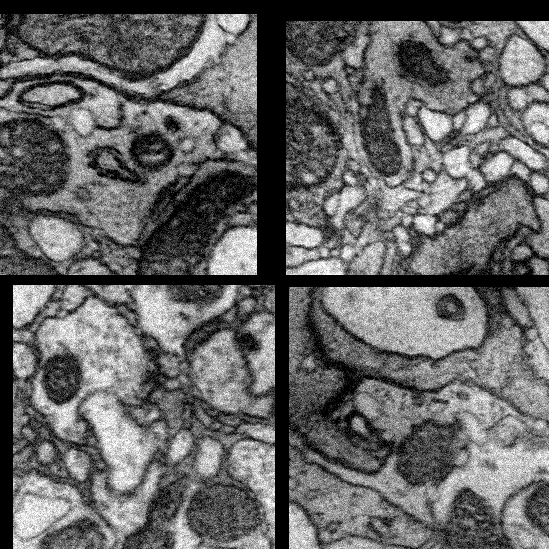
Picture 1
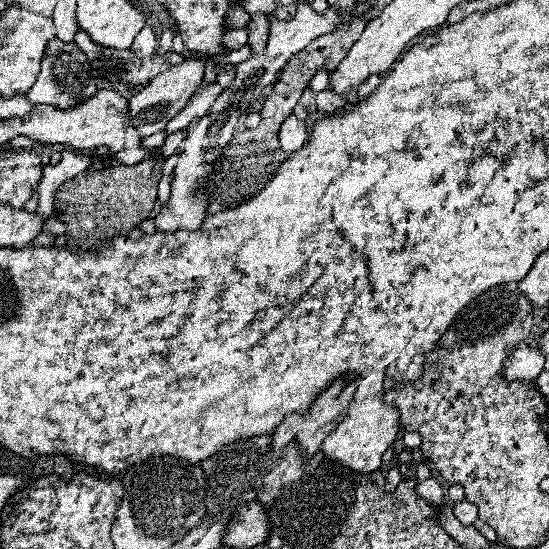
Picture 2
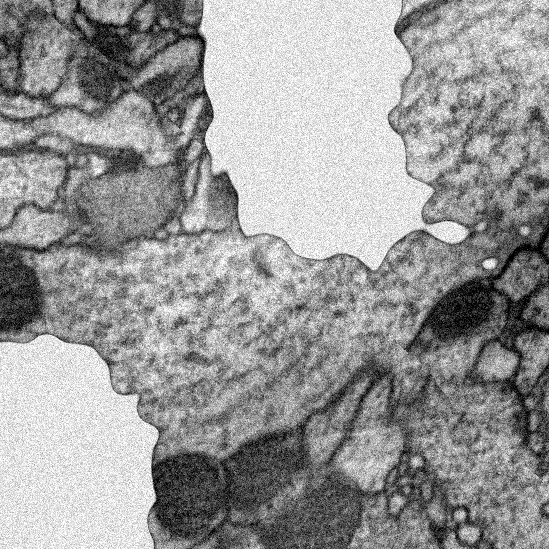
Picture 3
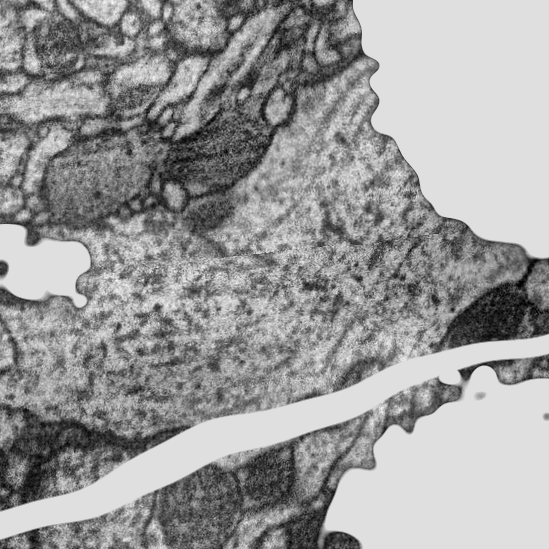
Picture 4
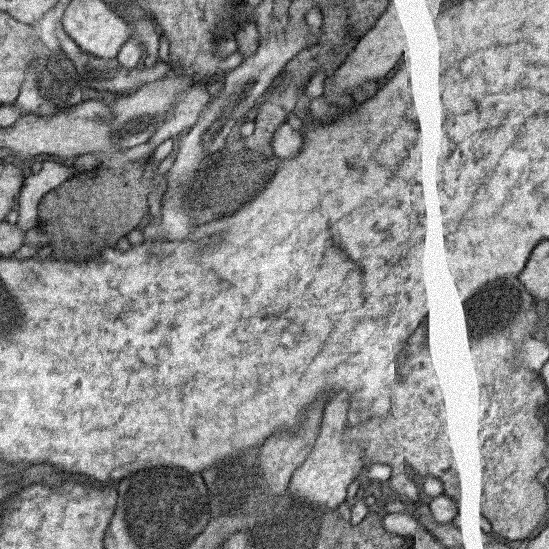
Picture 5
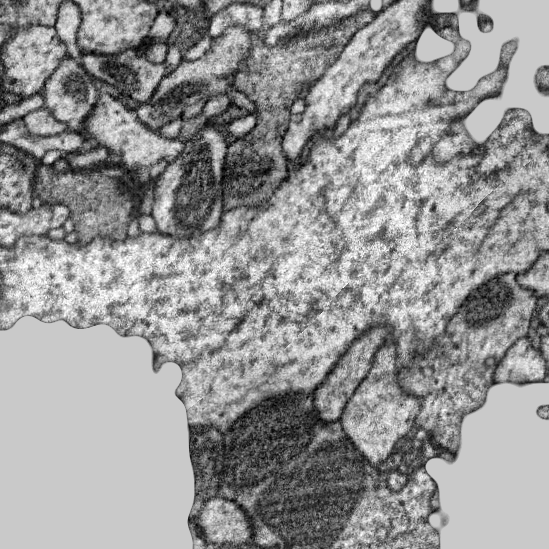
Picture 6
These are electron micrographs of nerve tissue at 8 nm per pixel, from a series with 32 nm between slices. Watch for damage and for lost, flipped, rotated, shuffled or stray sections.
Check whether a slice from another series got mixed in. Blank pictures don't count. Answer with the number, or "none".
1

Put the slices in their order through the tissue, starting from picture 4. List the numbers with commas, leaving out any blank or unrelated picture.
4, 5, 2, 3, 6

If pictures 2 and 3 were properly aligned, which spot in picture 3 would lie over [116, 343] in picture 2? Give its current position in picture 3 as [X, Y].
[141, 344]

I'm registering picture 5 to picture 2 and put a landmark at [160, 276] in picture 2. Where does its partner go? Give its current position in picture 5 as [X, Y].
[149, 286]

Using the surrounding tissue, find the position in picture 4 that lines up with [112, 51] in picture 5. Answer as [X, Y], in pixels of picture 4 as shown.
[115, 19]

